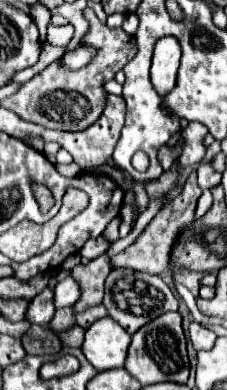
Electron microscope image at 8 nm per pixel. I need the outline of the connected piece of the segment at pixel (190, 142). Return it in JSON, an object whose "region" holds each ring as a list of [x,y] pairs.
{"region":[[[190,123],[184,131],[182,131],[182,153],[180,153],[180,165],[192,165],[196,161],[200,161],[206,153],[204,147],[204,137],[208,135],[208,127],[202,123]]]}

